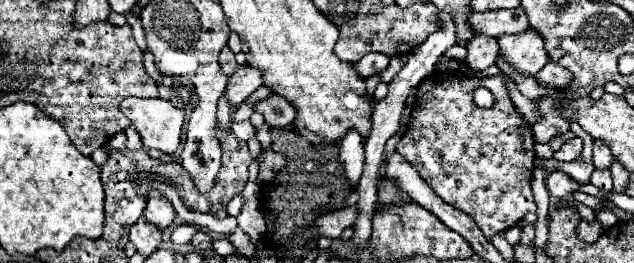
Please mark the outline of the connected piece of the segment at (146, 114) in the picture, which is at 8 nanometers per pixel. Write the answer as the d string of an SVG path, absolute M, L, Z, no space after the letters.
M126 98L120 110L138 130L144 148L174 154L180 146L184 112L162 98Z

